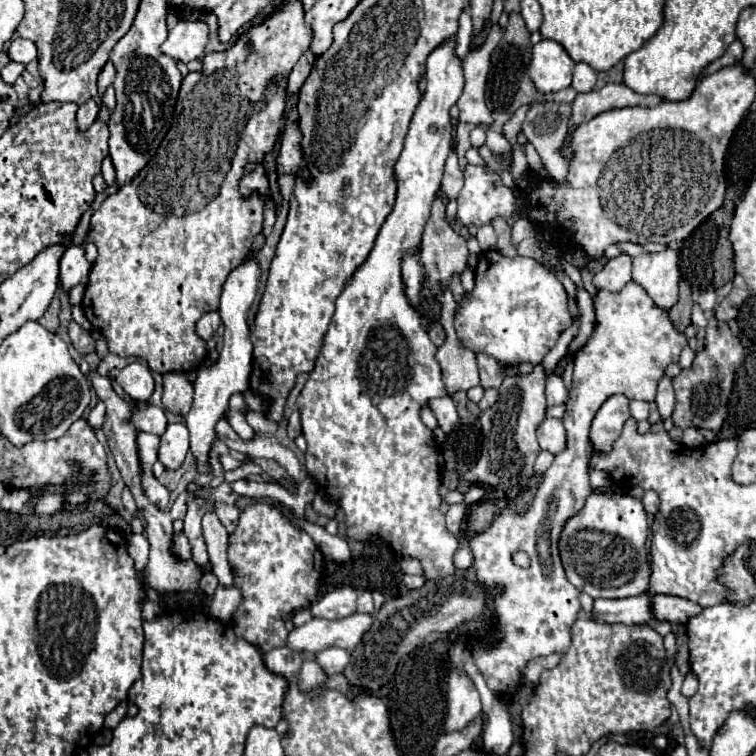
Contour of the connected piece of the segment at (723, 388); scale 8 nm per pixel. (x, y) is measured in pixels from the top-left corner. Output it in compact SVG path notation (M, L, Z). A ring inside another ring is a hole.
M711 318L705 334L705 348L697 352L693 366L689 370L681 370L681 374L673 380L677 404L671 418L675 426L679 428L703 426L703 428L719 430L727 418L727 402L735 380L735 370L741 366L743 358L745 358L743 346L731 334L729 326L725 322L717 322L715 318Z

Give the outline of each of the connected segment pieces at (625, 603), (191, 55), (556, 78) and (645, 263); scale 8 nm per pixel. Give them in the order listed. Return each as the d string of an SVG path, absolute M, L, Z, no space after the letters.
M649 594L621 598L621 600L595 600L593 618L607 624L649 624L653 620L653 598Z
M181 20L167 36L167 40L161 46L161 52L171 56L175 62L191 62L197 60L203 54L203 48L207 44L207 24L205 22L191 22Z
M541 40L533 46L529 78L541 94L559 92L571 86L575 62L565 48L553 40Z
M671 248L633 258L633 282L637 282L661 310L669 310L677 302L680 280L677 252Z

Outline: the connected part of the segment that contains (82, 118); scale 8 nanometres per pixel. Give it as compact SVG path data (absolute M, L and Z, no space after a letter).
M89 98L83 106L79 106L79 112L77 112L77 124L79 124L79 130L85 130L93 124L93 120L97 118L97 102L93 98Z

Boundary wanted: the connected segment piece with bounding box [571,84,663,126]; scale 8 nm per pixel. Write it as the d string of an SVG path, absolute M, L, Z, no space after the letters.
M607 84L601 90L593 90L589 94L577 94L571 108L571 126L579 126L589 118L625 106L657 106L663 98L657 94L637 94L625 84Z

